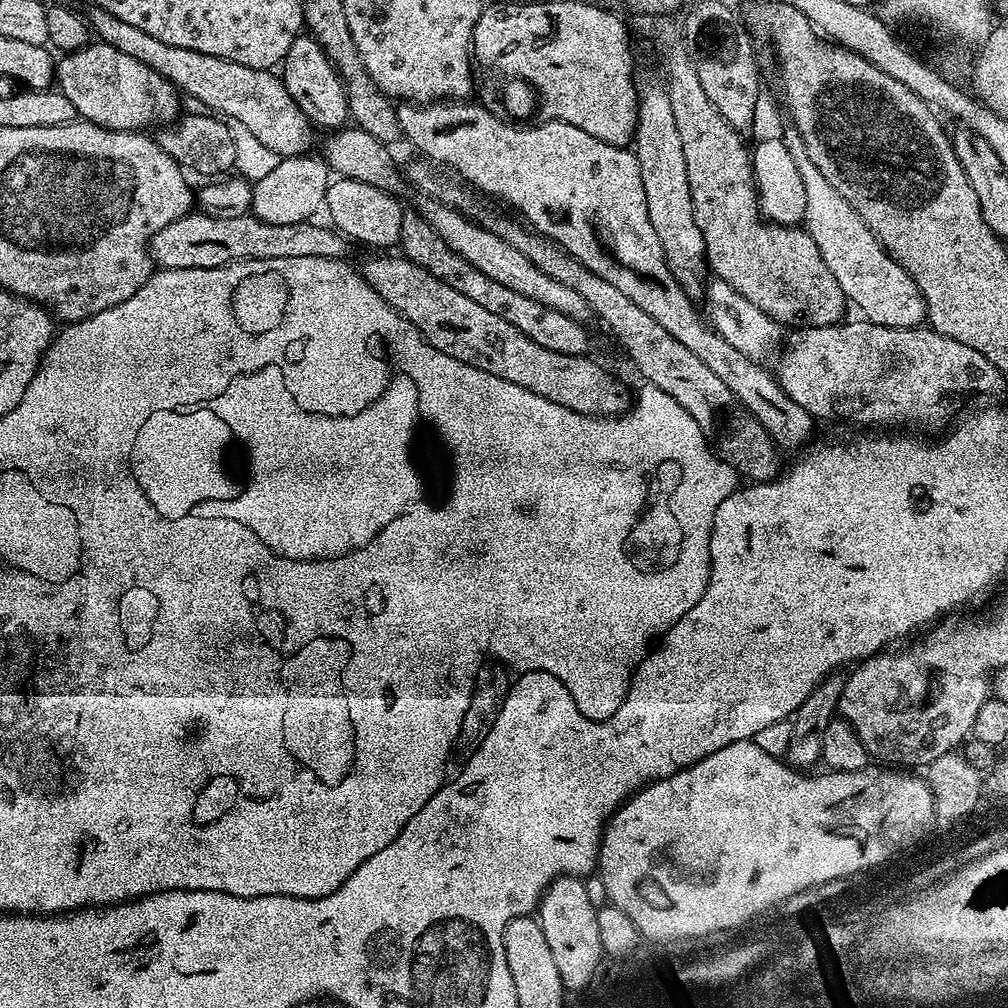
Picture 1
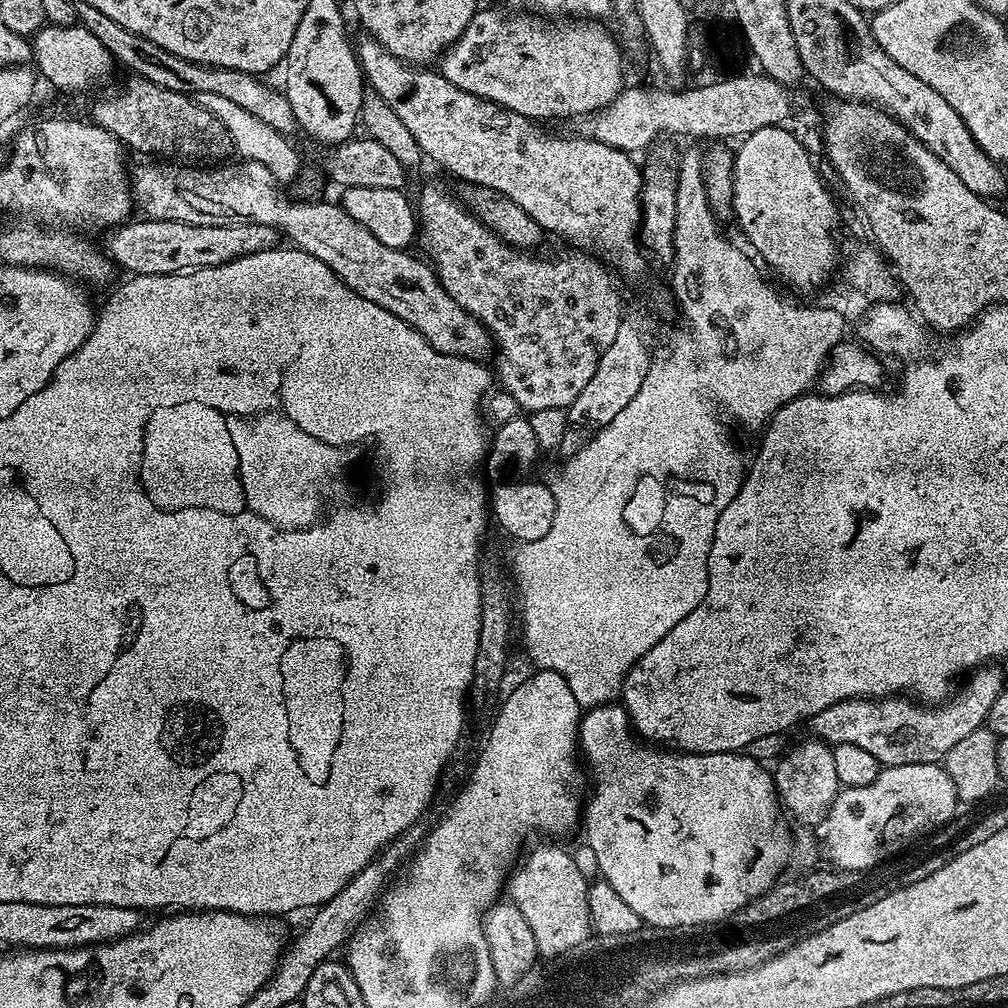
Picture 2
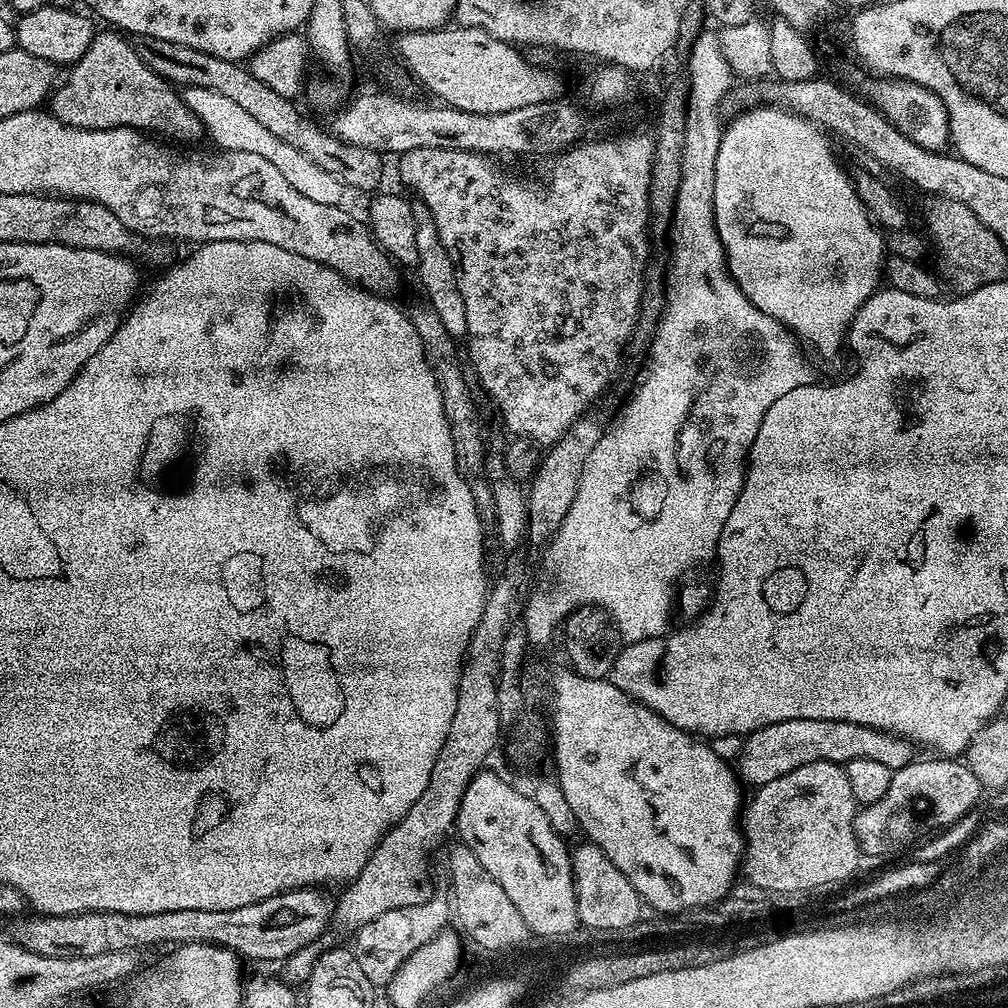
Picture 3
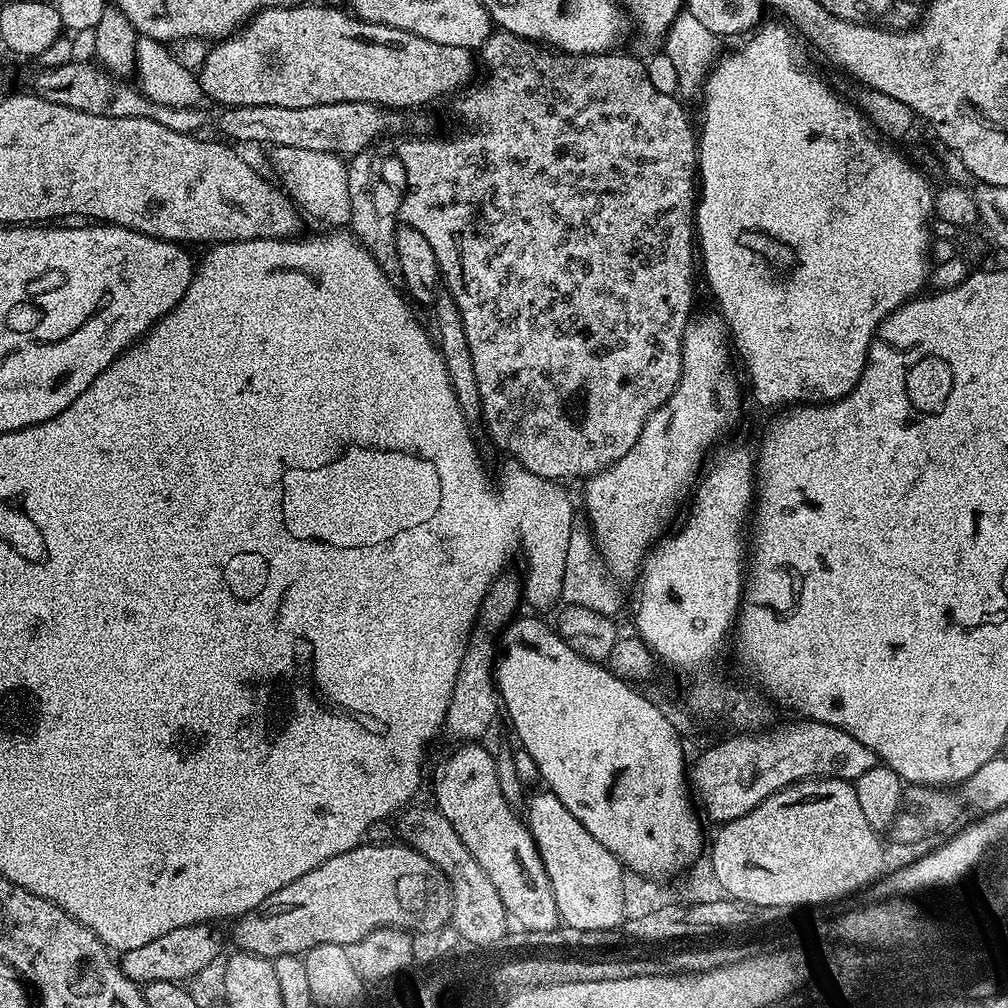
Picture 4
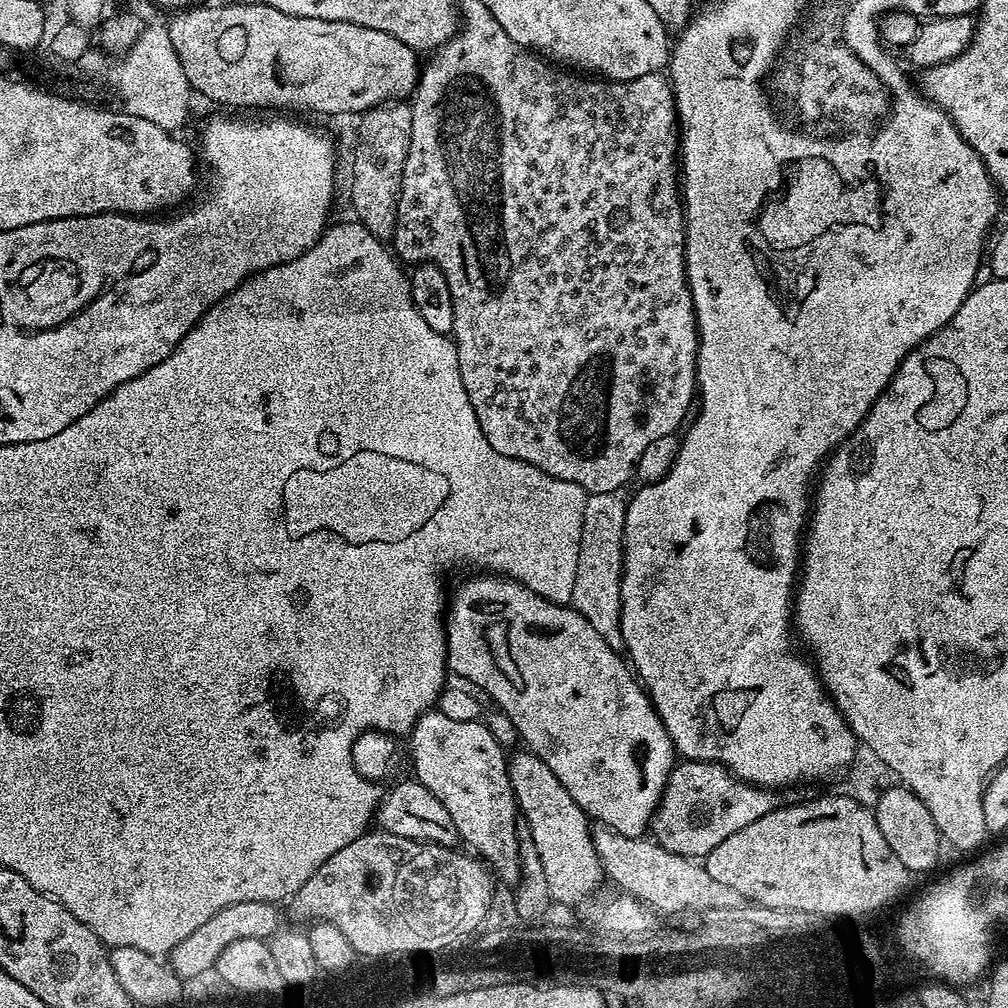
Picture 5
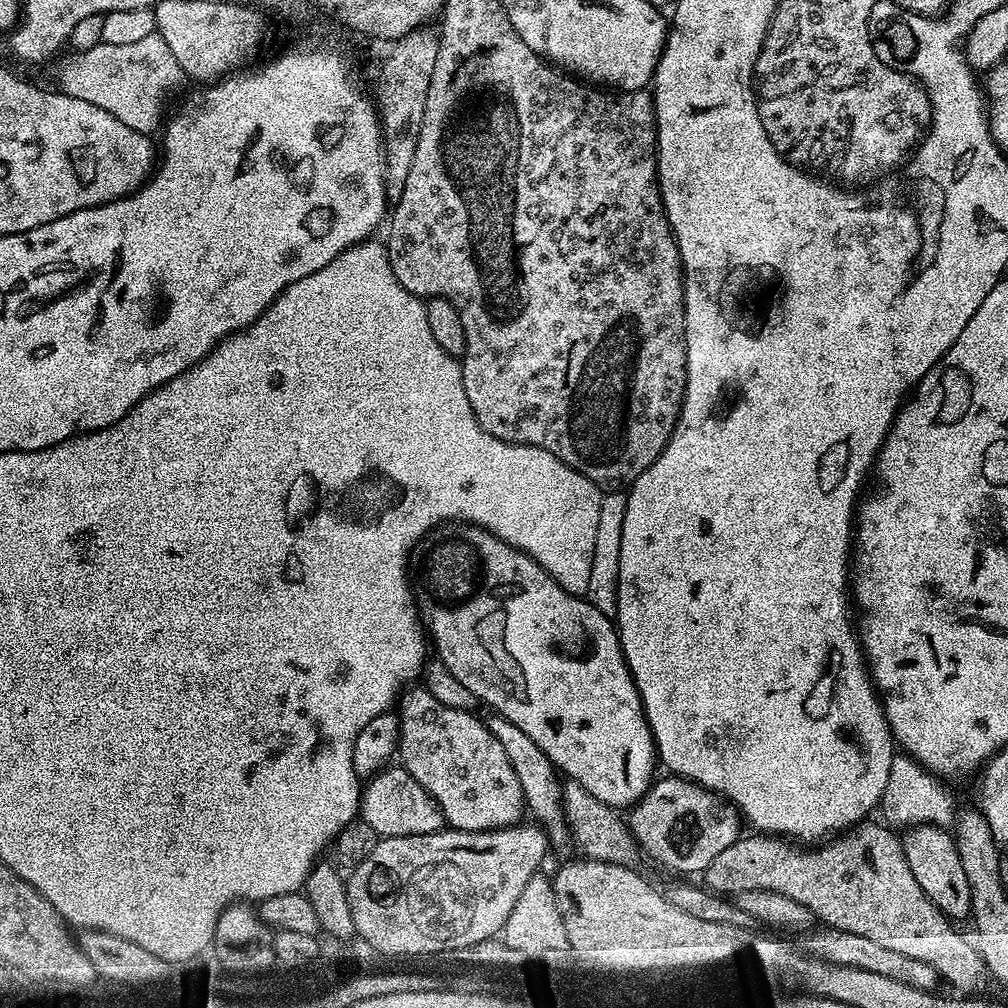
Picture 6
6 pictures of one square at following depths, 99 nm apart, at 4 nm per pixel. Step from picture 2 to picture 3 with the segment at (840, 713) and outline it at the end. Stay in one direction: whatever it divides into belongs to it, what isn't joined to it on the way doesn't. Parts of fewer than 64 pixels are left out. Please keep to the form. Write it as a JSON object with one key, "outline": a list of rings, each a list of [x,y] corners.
{"outline":[[[798,718],[760,728],[757,732],[749,732],[743,744],[738,775],[745,785],[751,786],[774,782],[774,778],[782,778],[782,774],[790,774],[790,770],[806,766],[806,762],[825,760],[843,766],[854,758],[874,758],[874,762],[882,762],[882,766],[895,770],[914,759],[913,745],[902,736],[879,732],[877,728],[854,722],[818,718]]]}

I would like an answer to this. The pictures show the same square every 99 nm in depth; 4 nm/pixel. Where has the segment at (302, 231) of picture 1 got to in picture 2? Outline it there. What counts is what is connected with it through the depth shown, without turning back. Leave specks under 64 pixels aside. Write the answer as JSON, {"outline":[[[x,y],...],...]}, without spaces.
{"outline":[[[139,219],[117,224],[107,233],[108,241],[102,244],[113,265],[120,267],[121,264],[132,276],[174,276],[198,268],[213,268],[244,256],[251,258],[259,252],[267,252],[282,240],[275,228],[261,224],[194,226],[173,220]]]}

